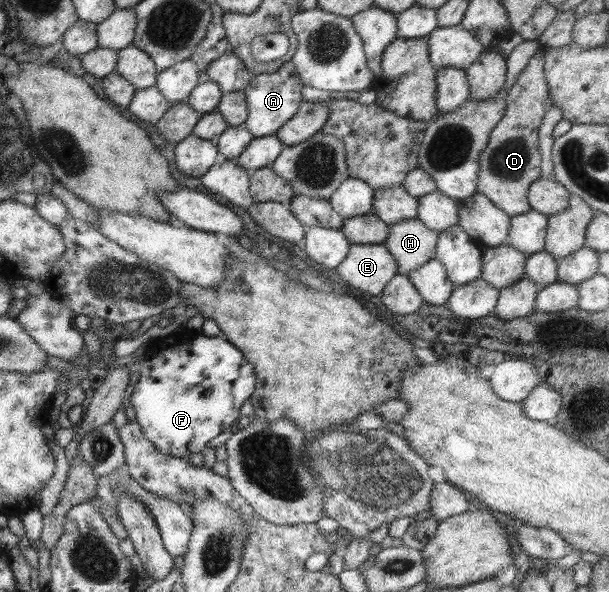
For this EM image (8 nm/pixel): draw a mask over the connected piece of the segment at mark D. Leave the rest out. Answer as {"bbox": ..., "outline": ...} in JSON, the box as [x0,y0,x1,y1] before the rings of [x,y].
{"bbox":[476,48,552,217],"outline":[[[543,48],[538,49],[515,77],[504,97],[504,114],[489,132],[484,148],[478,155],[478,174],[476,193],[484,195],[495,207],[502,209],[509,217],[527,213],[530,210],[527,192],[529,186],[540,178],[540,153],[538,148],[538,129],[545,113],[551,109],[552,101],[543,75]]]}

